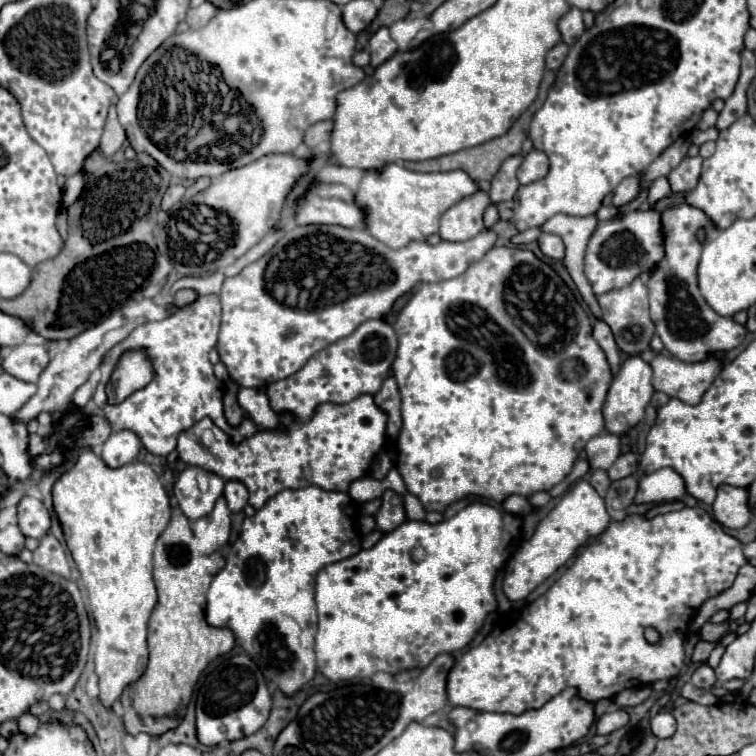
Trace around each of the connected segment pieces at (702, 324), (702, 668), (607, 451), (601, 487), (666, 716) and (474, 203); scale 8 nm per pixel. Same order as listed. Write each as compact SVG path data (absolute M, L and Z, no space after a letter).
M685 157L669 175L671 195L653 203L651 209L661 215L661 235L665 245L665 257L657 263L657 267L649 273L649 303L651 303L651 319L657 327L657 335L661 337L665 349L681 359L681 361L701 361L715 351L729 351L737 347L745 339L745 327L735 323L731 317L717 315L701 297L697 287L697 263L701 255L703 241L697 237L699 229L715 229L713 221L697 207L685 203L685 193L691 191L701 175L703 157Z
M701 663L701 665L695 669L695 673L693 673L693 677L691 677L691 683L693 683L695 687L701 687L701 689L711 689L711 687L715 685L715 671L713 671L707 663Z
M601 433L585 445L585 455L591 469L609 469L621 455L621 443L617 435Z
M593 471L591 477L589 477L589 483L595 487L595 491L603 497L607 487L609 487L609 477L607 477L607 471Z
M657 713L651 719L651 729L657 739L667 739L675 733L675 719L671 713Z
M477 191L457 205L453 205L443 217L439 225L439 237L443 241L467 241L481 233L483 227L483 213L489 205L489 195L485 191Z

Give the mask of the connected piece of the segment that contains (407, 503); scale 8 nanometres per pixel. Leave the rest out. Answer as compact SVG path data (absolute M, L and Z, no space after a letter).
M406 493L404 496L404 509L406 519L413 519L413 521L419 521L419 519L425 519L427 511L425 507L421 505L421 501L410 493Z

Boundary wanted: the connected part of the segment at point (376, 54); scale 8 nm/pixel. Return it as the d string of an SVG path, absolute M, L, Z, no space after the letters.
M381 27L369 41L369 51L371 51L371 65L379 67L385 63L385 59L393 57L397 53L397 43L391 39L389 29Z

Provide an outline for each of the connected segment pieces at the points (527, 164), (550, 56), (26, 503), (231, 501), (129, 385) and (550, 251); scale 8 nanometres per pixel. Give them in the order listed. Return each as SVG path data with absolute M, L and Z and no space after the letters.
M533 149L531 153L527 153L523 157L523 163L521 163L519 171L517 171L517 179L519 179L521 185L529 185L529 183L533 183L537 179L543 179L547 175L547 171L549 171L547 155L543 151Z
M565 43L555 45L555 47L553 47L553 49L547 53L547 69L557 71L557 69L561 67L563 59L567 57L567 51L569 51L569 45L565 45Z
M33 497L21 499L17 507L17 519L19 519L19 527L23 535L35 537L35 539L41 539L51 527L51 517L47 509L43 507L39 499L33 499Z
M227 481L227 483L225 483L223 497L227 499L229 509L231 509L233 513L239 513L239 511L247 505L249 493L247 493L247 489L245 489L243 483L239 483L239 481Z
M127 351L121 357L119 367L115 369L107 385L109 403L121 403L127 395L145 387L151 379L153 379L153 369L149 357L139 351Z
M541 233L539 247L541 247L543 255L547 255L551 259L563 259L563 255L565 255L565 245L563 245L561 237L557 237L553 233Z

